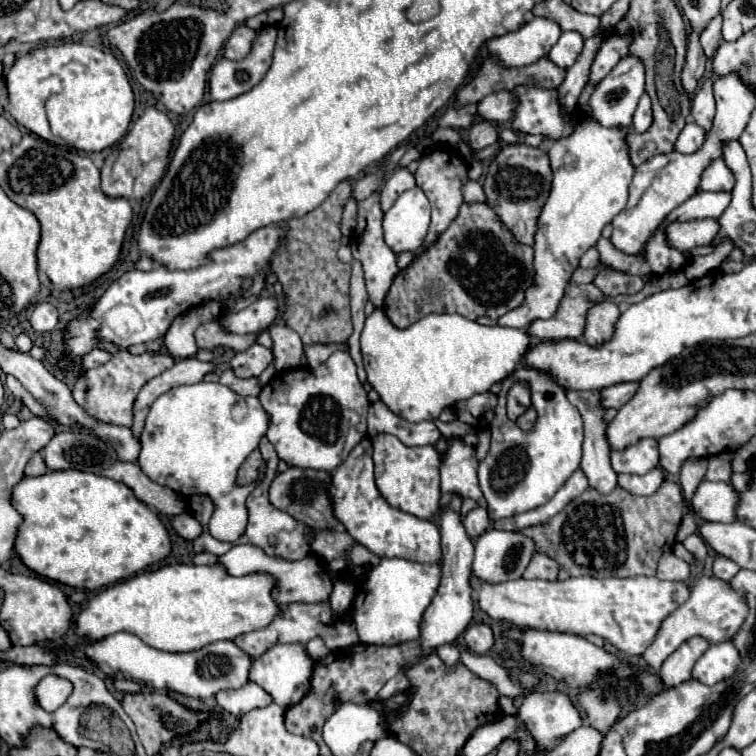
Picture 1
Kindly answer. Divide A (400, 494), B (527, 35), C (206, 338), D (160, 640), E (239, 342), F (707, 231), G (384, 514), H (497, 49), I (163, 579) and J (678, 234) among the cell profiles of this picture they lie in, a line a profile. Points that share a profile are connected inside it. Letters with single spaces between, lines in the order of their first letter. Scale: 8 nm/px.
A
B H
C E
D I
F J
G

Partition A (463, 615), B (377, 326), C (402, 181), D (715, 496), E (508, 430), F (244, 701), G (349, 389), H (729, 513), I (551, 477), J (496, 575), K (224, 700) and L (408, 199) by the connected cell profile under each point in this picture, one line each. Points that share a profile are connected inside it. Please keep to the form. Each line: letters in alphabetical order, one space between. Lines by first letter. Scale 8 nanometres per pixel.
A
B
C
D H
E I
F K
G
J
L

